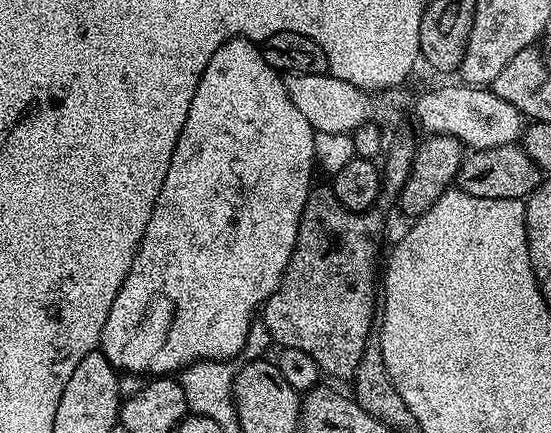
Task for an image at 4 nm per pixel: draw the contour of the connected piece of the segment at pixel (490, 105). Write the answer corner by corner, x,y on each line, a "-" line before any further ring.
465,84
424,93
414,106
414,114
425,135
456,137
473,151
513,144
524,129
524,117
514,106
498,98
491,89

